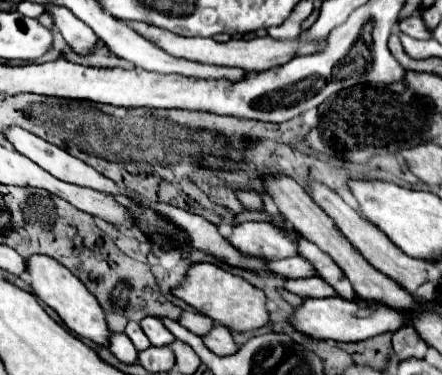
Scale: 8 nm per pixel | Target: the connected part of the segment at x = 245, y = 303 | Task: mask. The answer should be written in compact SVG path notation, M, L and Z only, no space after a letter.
M197 263L189 269L185 283L181 283L173 293L187 301L195 311L211 317L213 321L233 329L233 331L251 331L267 325L269 309L267 309L267 295L249 285L243 277L233 275L231 271L215 265L215 263Z

